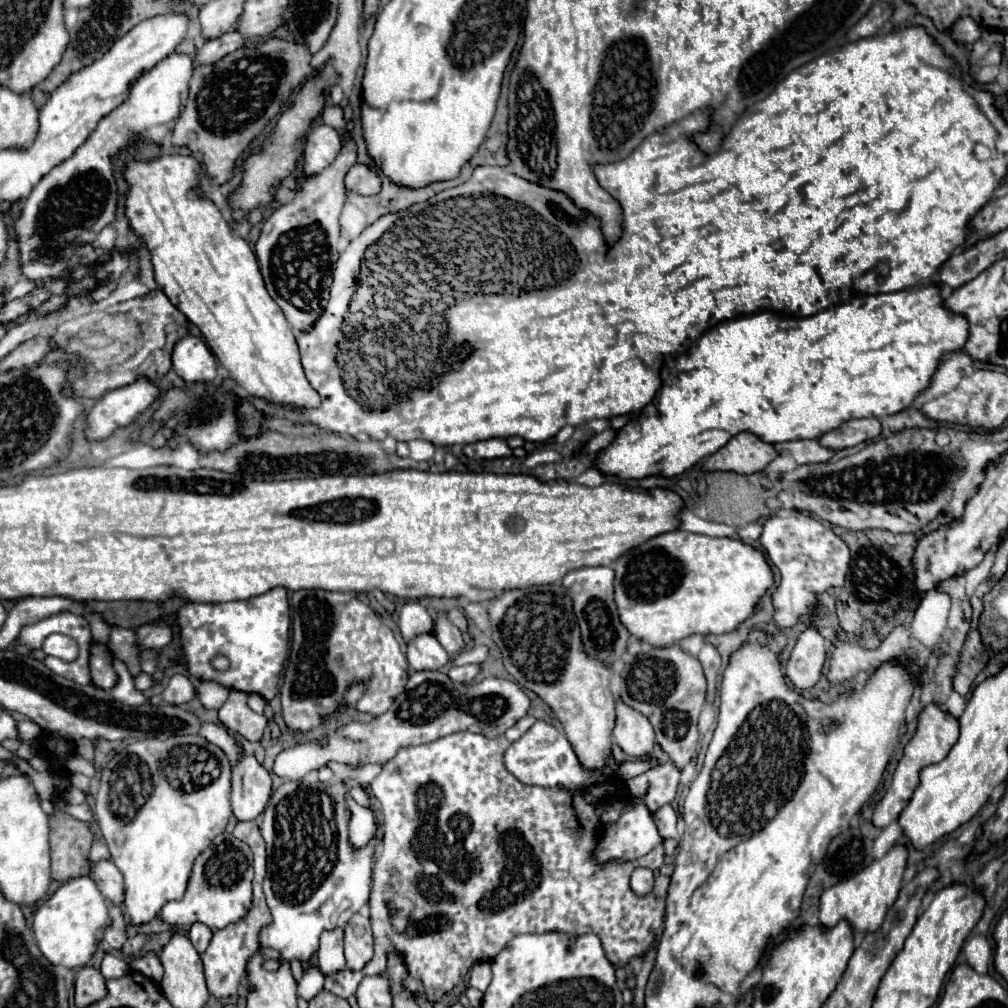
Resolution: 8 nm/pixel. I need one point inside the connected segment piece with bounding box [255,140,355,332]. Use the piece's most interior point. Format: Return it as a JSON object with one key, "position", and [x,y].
{"position":[295,250]}

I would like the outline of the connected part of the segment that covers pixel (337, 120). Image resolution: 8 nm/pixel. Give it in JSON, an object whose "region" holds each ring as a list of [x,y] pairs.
{"region":[[[329,104],[323,110],[323,122],[333,126],[333,128],[337,128],[337,130],[341,130],[341,132],[345,132],[345,118],[343,118],[343,110],[339,106]]]}

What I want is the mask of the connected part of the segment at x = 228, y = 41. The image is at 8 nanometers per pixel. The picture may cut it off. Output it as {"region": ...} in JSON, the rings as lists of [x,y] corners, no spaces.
{"region":[[[229,30],[225,36],[217,38],[217,40],[207,40],[203,44],[201,50],[197,50],[195,54],[195,66],[207,66],[207,64],[213,64],[215,60],[221,60],[223,56],[235,52],[237,48],[243,46],[243,40],[241,36],[237,36],[235,30]]]}

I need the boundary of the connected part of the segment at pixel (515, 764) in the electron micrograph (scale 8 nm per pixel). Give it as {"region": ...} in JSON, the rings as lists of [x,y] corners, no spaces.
{"region":[[[537,720],[533,724],[533,728],[521,736],[517,742],[513,742],[507,750],[505,750],[505,768],[523,784],[529,786],[543,786],[543,788],[587,788],[587,786],[595,786],[595,784],[603,784],[607,780],[611,780],[611,776],[615,776],[619,764],[609,758],[607,768],[599,770],[599,772],[589,772],[585,768],[581,768],[569,740],[565,738],[565,734],[557,732],[551,724]]]}

